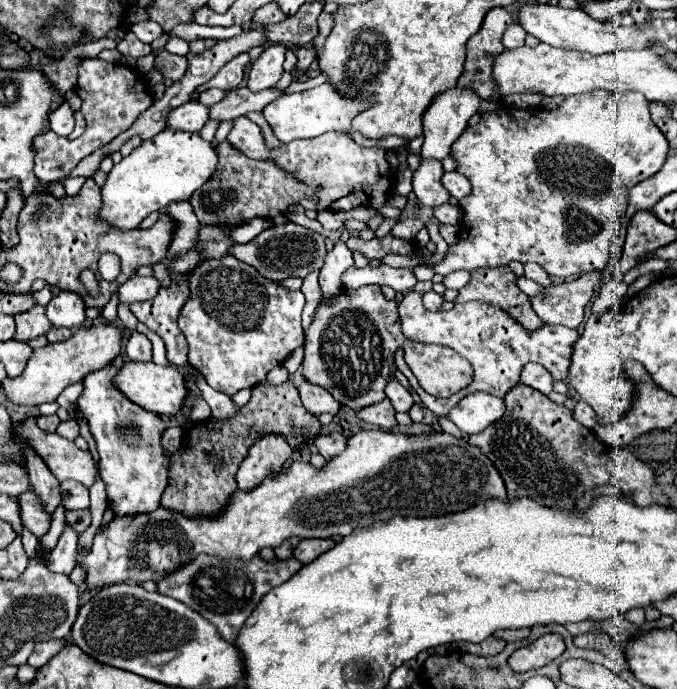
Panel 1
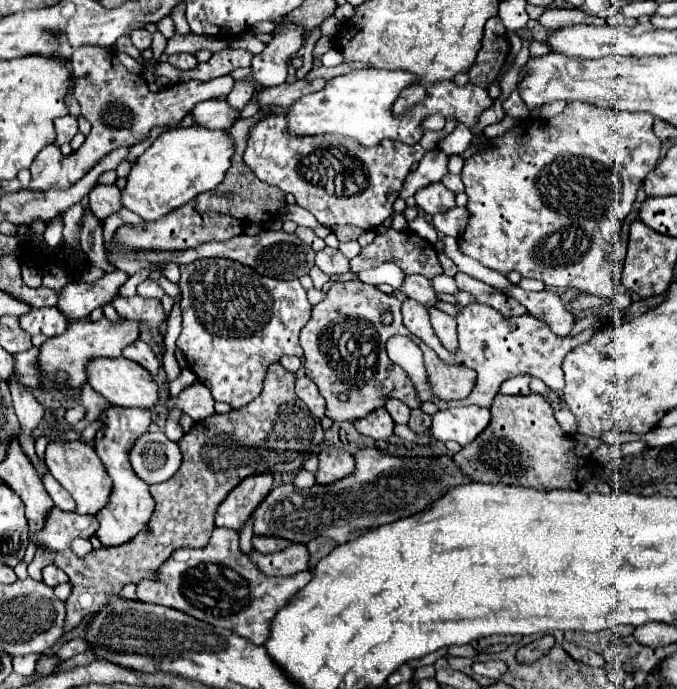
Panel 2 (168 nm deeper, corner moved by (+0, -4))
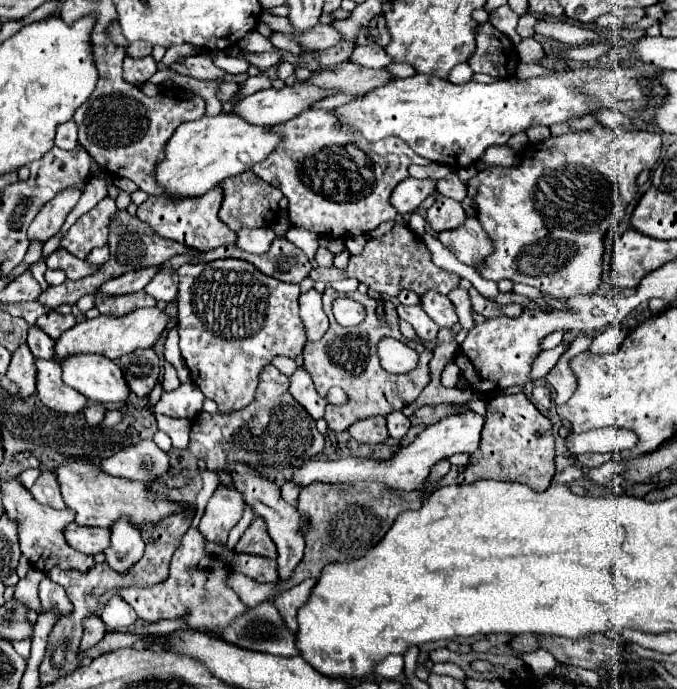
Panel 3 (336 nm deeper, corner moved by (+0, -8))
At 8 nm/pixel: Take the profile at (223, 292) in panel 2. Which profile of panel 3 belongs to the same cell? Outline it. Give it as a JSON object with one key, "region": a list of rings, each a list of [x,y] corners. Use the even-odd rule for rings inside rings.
{"region":[[[238,258],[198,262],[180,266],[180,292],[178,292],[178,334],[180,352],[190,370],[192,382],[202,394],[218,404],[222,412],[245,408],[254,400],[260,370],[274,356],[296,358],[306,344],[304,324],[298,314],[298,284],[286,284],[264,276],[250,262]]]}

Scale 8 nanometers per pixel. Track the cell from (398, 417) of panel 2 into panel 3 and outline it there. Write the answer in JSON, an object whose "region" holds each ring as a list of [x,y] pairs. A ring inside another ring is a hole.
{"region":[[[392,412],[390,416],[386,416],[386,422],[388,422],[388,434],[396,442],[400,442],[410,428],[410,420],[402,412]]]}

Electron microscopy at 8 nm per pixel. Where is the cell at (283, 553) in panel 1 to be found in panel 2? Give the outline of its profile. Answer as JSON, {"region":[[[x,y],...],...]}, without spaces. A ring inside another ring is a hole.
{"region":[[[254,536],[252,538],[252,542],[254,542],[254,548],[260,552],[260,554],[272,554],[272,552],[280,552],[280,550],[284,550],[284,548],[288,548],[290,546],[290,542],[288,540],[278,540],[278,538],[270,538],[270,536]]]}

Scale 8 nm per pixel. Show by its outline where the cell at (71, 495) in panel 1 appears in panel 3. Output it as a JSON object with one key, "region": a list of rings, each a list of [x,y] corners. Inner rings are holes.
{"region":[[[42,472],[38,476],[38,480],[34,482],[34,486],[30,488],[30,494],[40,504],[48,504],[52,508],[66,508],[66,504],[62,500],[62,494],[60,494],[58,478],[54,476],[54,472]]]}

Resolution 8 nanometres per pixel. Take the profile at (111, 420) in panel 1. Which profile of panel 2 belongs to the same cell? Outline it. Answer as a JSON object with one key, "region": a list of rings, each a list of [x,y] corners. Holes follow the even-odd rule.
{"region":[[[108,406],[100,414],[102,428],[96,432],[94,438],[94,450],[100,456],[110,480],[112,480],[112,494],[108,504],[96,514],[100,528],[98,538],[104,546],[118,546],[134,538],[142,526],[148,524],[152,512],[154,512],[154,498],[150,494],[150,486],[134,472],[130,466],[130,448],[136,444],[136,440],[148,432],[150,428],[150,410],[140,408],[122,408],[122,406]]]}

